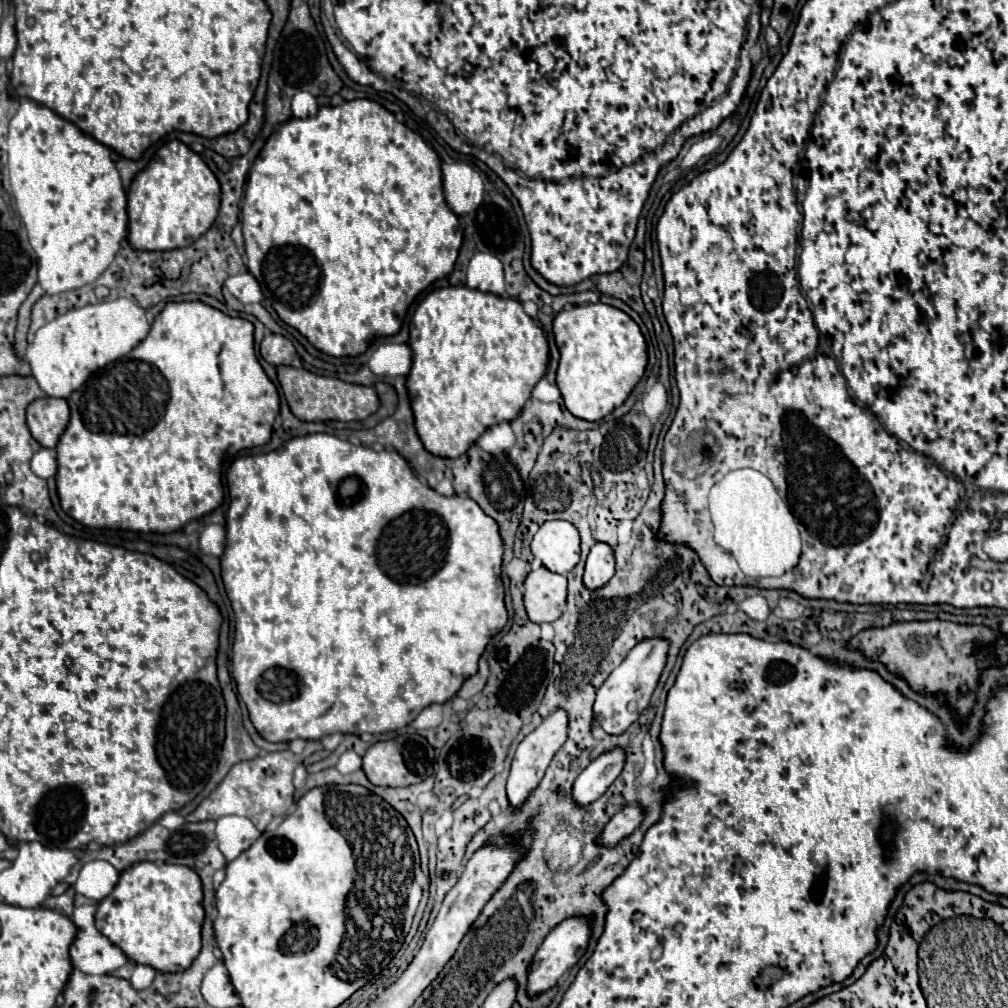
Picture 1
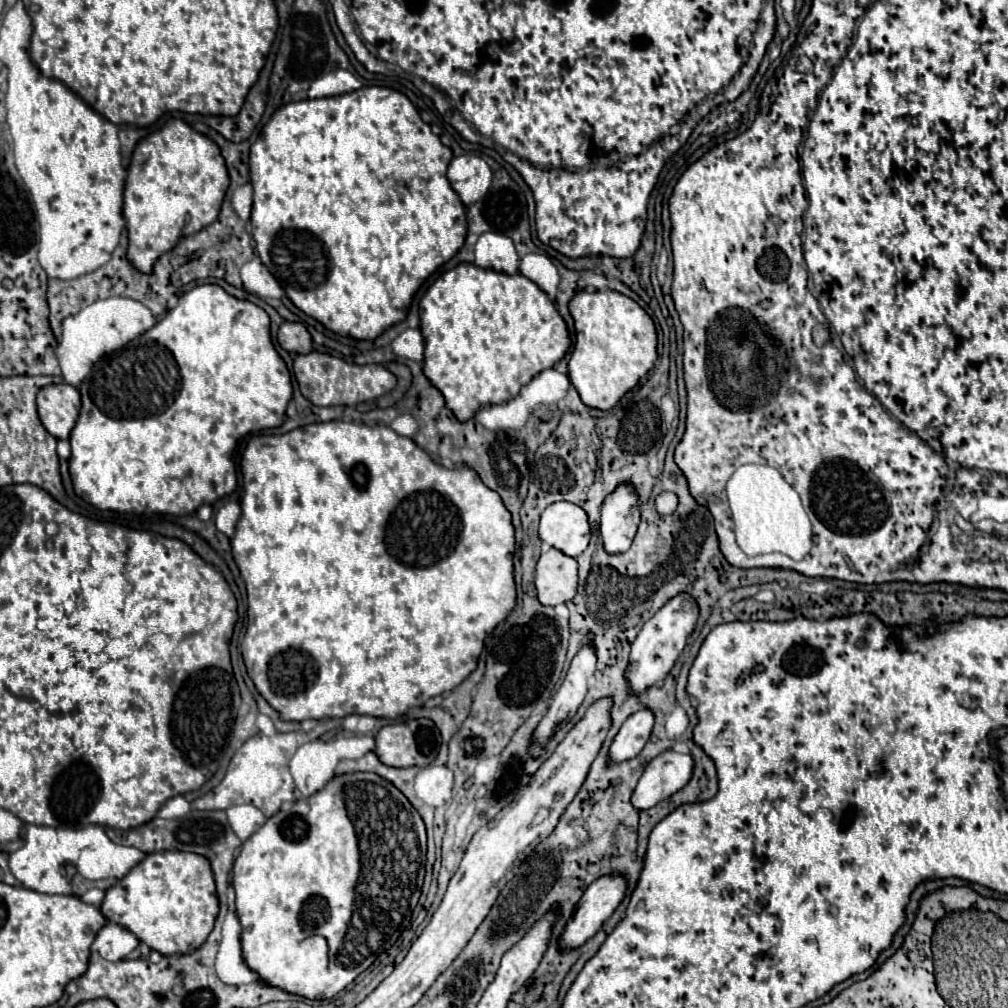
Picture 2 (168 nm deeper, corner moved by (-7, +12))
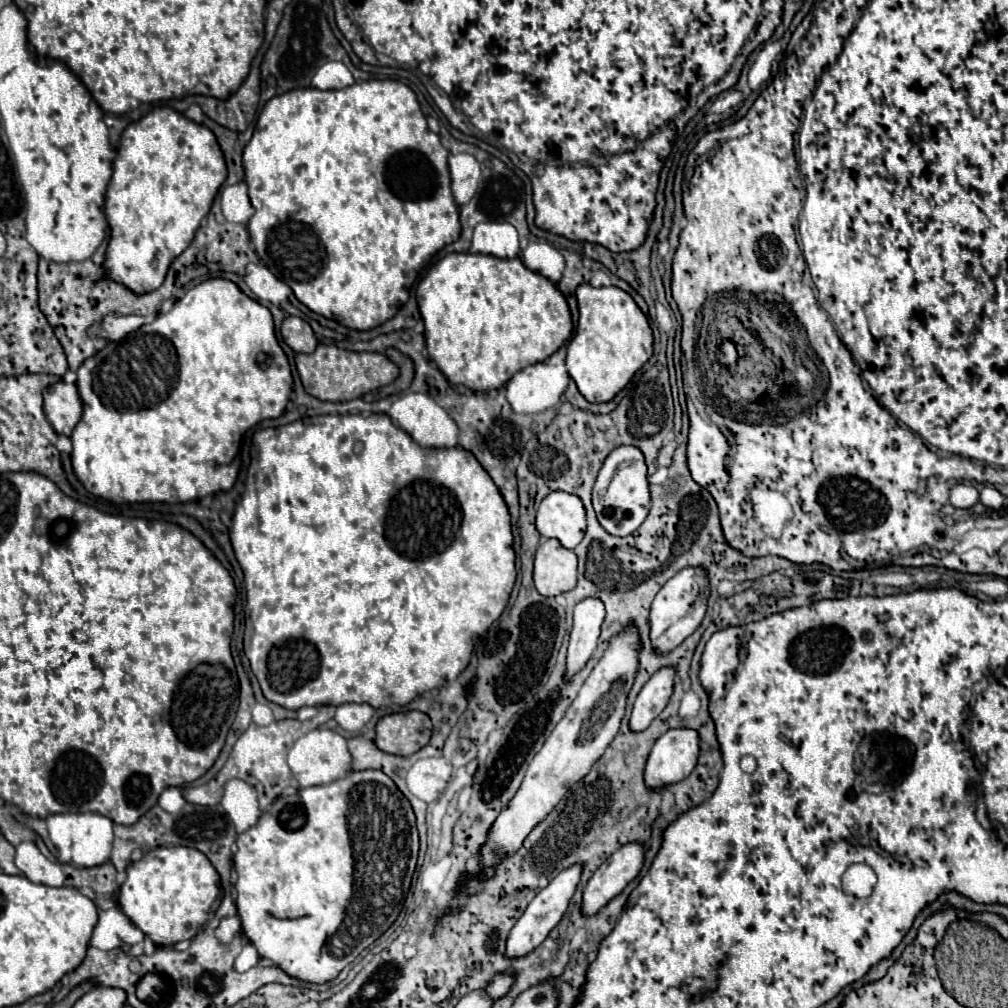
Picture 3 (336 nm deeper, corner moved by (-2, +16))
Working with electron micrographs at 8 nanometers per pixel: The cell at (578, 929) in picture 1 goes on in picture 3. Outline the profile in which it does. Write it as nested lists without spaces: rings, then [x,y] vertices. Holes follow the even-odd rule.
[[[625,844],[615,854],[611,854],[589,878],[583,890],[581,914],[593,916],[613,896],[621,894],[623,888],[639,874],[645,858],[645,848],[641,844]]]

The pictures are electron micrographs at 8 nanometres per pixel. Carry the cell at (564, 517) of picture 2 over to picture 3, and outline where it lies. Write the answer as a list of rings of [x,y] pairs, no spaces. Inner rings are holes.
[[[551,492],[537,510],[539,534],[559,540],[565,548],[575,548],[583,540],[585,528],[583,502],[573,494]]]

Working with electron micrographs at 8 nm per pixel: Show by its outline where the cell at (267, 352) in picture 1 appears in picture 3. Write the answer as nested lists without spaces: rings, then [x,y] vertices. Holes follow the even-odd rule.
[[[289,316],[283,320],[281,336],[283,336],[285,344],[293,348],[293,352],[311,354],[317,346],[317,338],[315,338],[311,326],[297,316]]]

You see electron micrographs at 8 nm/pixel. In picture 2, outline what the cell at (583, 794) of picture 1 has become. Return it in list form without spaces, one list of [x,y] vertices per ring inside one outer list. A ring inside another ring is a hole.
[[[650,708],[634,712],[616,734],[610,748],[610,758],[614,762],[622,762],[638,756],[652,734],[652,726],[654,726],[654,712]]]

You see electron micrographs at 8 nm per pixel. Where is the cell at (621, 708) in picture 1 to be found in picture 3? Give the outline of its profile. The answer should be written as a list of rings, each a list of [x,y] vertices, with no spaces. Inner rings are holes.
[[[701,568],[681,570],[659,590],[659,594],[651,604],[649,614],[649,638],[657,654],[671,652],[697,630],[707,610],[707,596],[709,596],[709,580]]]

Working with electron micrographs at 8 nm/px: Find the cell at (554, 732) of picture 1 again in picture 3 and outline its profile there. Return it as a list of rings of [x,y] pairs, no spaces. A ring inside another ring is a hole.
[[[585,598],[575,606],[573,628],[567,648],[565,682],[569,682],[589,662],[591,654],[595,652],[603,618],[605,618],[605,608],[603,602],[597,598]]]

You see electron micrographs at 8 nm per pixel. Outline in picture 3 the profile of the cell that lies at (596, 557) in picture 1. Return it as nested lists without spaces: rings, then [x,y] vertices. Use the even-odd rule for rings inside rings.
[[[635,446],[615,448],[603,462],[603,468],[599,470],[597,482],[593,486],[593,508],[599,518],[599,524],[613,536],[629,536],[647,518],[649,506],[651,500],[649,500],[647,466],[641,450]]]

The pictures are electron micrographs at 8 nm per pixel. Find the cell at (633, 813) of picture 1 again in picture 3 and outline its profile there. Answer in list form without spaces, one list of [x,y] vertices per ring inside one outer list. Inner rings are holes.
[[[667,730],[651,748],[645,764],[645,786],[651,790],[677,784],[689,776],[697,764],[699,738],[695,730]]]

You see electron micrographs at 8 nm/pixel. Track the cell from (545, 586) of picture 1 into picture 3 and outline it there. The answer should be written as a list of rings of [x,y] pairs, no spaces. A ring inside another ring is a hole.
[[[553,538],[545,540],[535,554],[533,580],[541,596],[557,596],[573,590],[577,584],[575,552],[563,548]]]

